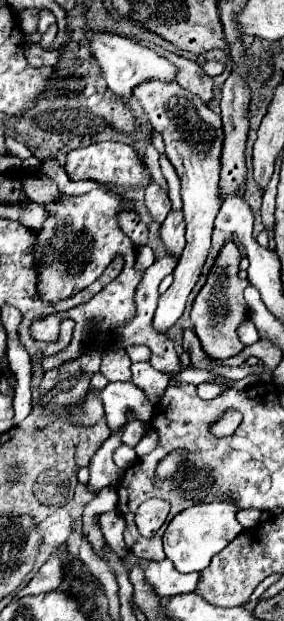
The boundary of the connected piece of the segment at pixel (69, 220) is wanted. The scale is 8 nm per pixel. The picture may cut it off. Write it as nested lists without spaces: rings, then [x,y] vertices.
[[[106,187],[92,189],[84,195],[74,197],[60,193],[56,201],[46,203],[44,207],[48,211],[48,219],[44,221],[42,229],[36,231],[38,249],[34,251],[40,297],[48,303],[58,303],[76,295],[78,291],[94,283],[110,265],[110,261],[120,255],[126,261],[126,269],[120,277],[120,289],[114,289],[114,303],[120,303],[114,305],[114,329],[124,321],[130,321],[134,315],[134,293],[144,277],[144,271],[134,269],[136,247],[118,225],[118,213],[128,211],[128,207],[122,203],[122,195],[108,191]]]

